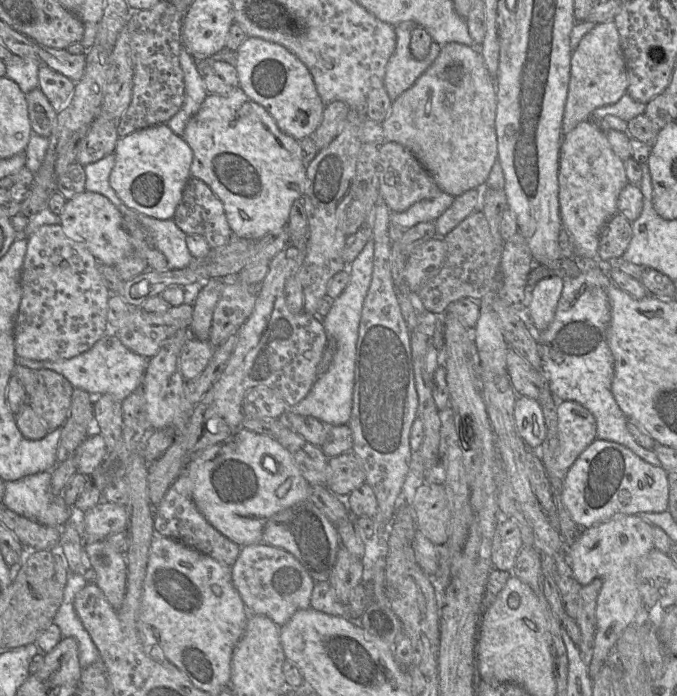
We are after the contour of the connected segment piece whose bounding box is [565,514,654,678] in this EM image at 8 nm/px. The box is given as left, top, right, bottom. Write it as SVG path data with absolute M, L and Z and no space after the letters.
M618 515L583 529L579 538L565 547L565 556L575 580L585 586L595 578L602 580L596 602L596 631L594 650L588 673L594 678L609 661L614 646L623 630L632 624L643 605L637 585L637 562L654 548L653 525L638 515Z

